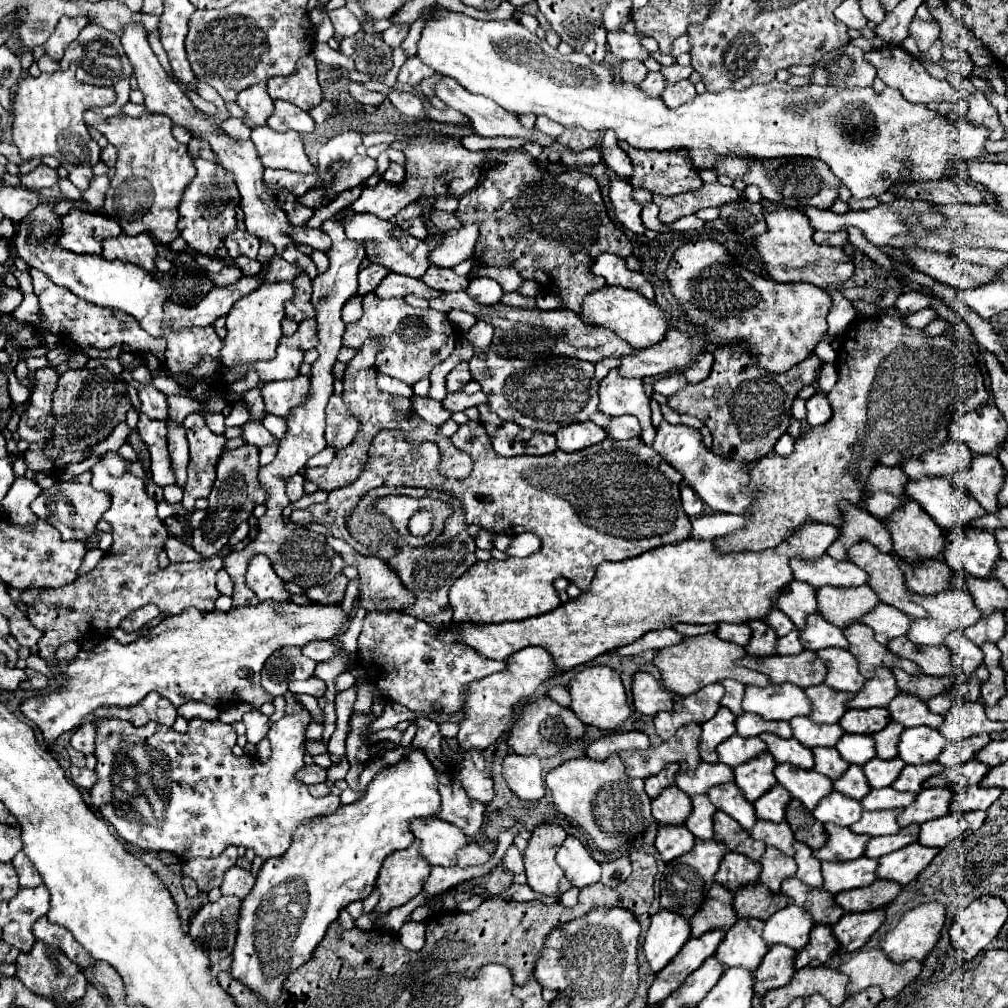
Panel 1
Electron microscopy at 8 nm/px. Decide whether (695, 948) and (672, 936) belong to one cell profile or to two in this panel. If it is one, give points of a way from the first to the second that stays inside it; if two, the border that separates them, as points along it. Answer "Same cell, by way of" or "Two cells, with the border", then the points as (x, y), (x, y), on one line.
Two cells, with the border (656, 973), (661, 973), (661, 970), (668, 966), (673, 961), (673, 958), (677, 957), (681, 948), (692, 937)

